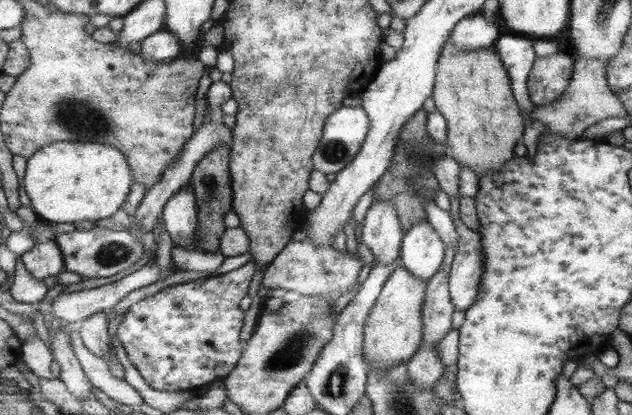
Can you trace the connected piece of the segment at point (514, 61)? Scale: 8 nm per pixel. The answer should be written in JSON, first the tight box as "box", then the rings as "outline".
{"box":[492,34,536,114],"outline":[[[501,34],[492,45],[495,53],[502,59],[506,73],[510,77],[510,89],[513,91],[514,101],[521,114],[529,114],[534,109],[534,104],[529,100],[526,89],[526,79],[531,71],[531,66],[536,60],[531,39],[528,37],[513,37]]]}

